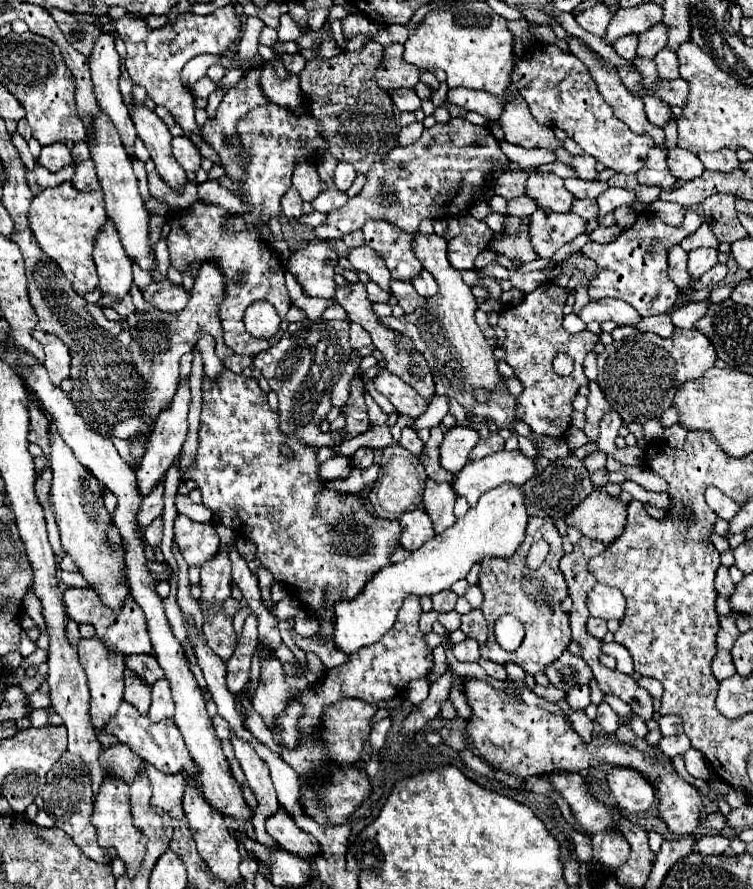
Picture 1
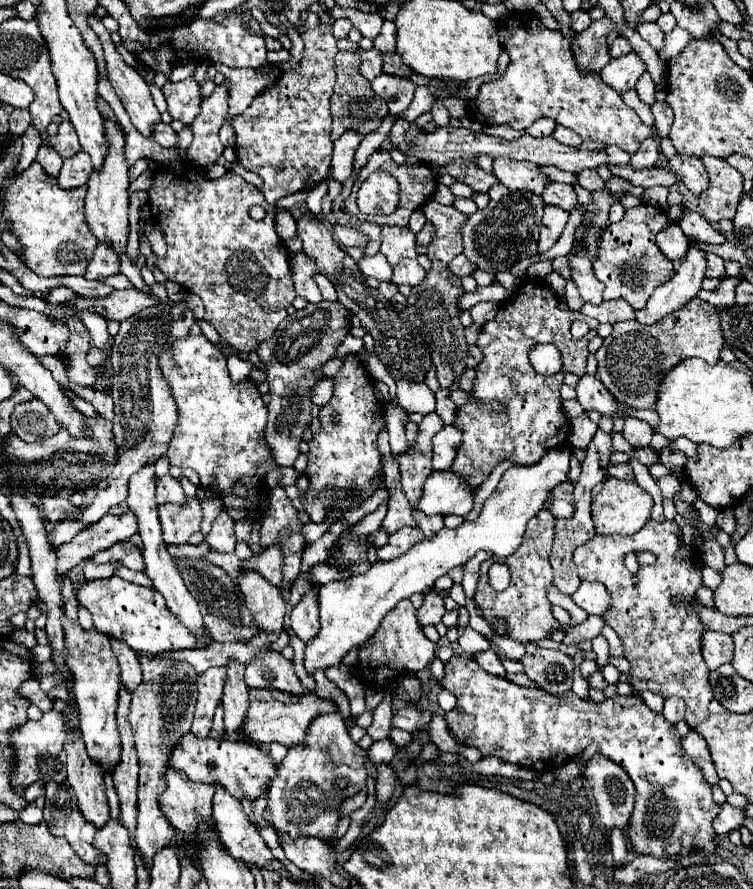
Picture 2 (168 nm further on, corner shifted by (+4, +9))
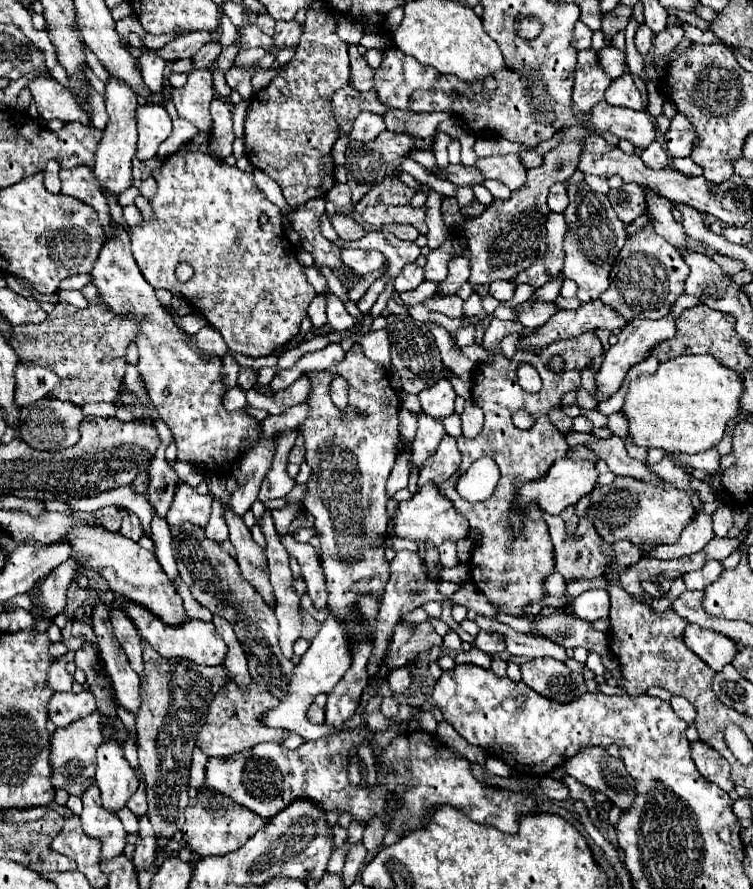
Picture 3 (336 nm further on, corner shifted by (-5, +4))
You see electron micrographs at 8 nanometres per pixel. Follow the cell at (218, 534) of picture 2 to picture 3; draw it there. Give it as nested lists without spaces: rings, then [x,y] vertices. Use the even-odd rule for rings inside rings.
[[[262,440],[258,442],[244,458],[240,458],[236,462],[236,466],[232,468],[232,476],[238,480],[238,488],[232,494],[232,510],[240,516],[244,516],[246,510],[250,510],[250,506],[256,502],[258,498],[258,490],[260,484],[266,476],[266,472],[272,466],[272,456],[274,456],[274,444],[276,440]]]

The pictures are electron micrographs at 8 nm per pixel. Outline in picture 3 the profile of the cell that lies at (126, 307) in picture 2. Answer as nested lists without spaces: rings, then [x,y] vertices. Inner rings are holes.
[[[94,298],[84,310],[68,302],[58,302],[46,322],[12,326],[6,342],[14,348],[24,366],[44,366],[60,378],[58,388],[54,388],[48,398],[82,406],[88,402],[116,402],[126,374],[126,348],[136,332],[138,322],[132,316],[118,318]]]

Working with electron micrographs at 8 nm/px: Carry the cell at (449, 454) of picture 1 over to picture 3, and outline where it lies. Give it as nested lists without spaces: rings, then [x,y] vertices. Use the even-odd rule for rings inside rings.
[[[446,434],[438,444],[438,450],[434,452],[434,456],[430,456],[422,464],[418,488],[422,488],[424,484],[442,484],[444,480],[448,480],[458,470],[460,458],[462,454],[456,448],[456,438]]]

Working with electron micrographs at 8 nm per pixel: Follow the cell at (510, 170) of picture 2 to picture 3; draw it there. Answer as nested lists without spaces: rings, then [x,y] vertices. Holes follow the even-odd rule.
[[[518,154],[478,158],[474,168],[478,168],[482,174],[486,174],[486,178],[504,182],[510,190],[518,190],[526,182],[526,168],[520,164]]]

